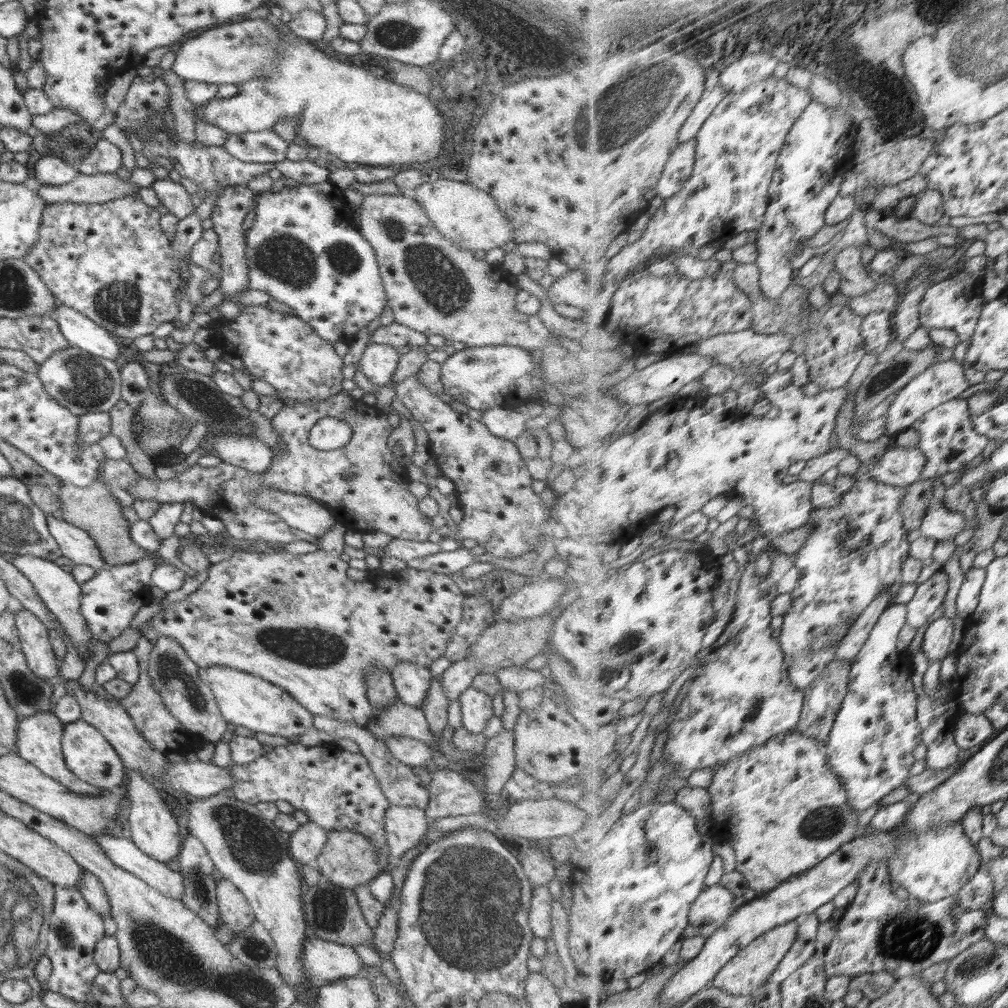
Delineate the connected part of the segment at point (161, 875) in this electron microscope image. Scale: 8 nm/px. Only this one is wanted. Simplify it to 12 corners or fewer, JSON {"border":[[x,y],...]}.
{"border":[[127,835],[91,837],[118,868],[183,900],[185,878]]}

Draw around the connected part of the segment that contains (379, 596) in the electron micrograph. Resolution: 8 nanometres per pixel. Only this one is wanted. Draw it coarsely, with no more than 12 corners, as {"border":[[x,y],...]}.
{"border":[[232,551],[150,621],[199,668],[366,727],[365,678],[430,668],[448,575],[390,590],[328,552]]}

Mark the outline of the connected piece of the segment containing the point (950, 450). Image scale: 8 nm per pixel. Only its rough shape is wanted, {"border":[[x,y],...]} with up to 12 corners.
{"border":[[969,399],[913,427],[928,458],[920,482],[966,470],[988,448]]}

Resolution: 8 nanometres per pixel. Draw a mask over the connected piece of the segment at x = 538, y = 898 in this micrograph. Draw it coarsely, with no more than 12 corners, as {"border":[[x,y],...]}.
{"border":[[533,886],[528,924],[534,936],[552,935],[553,898],[546,886]]}

